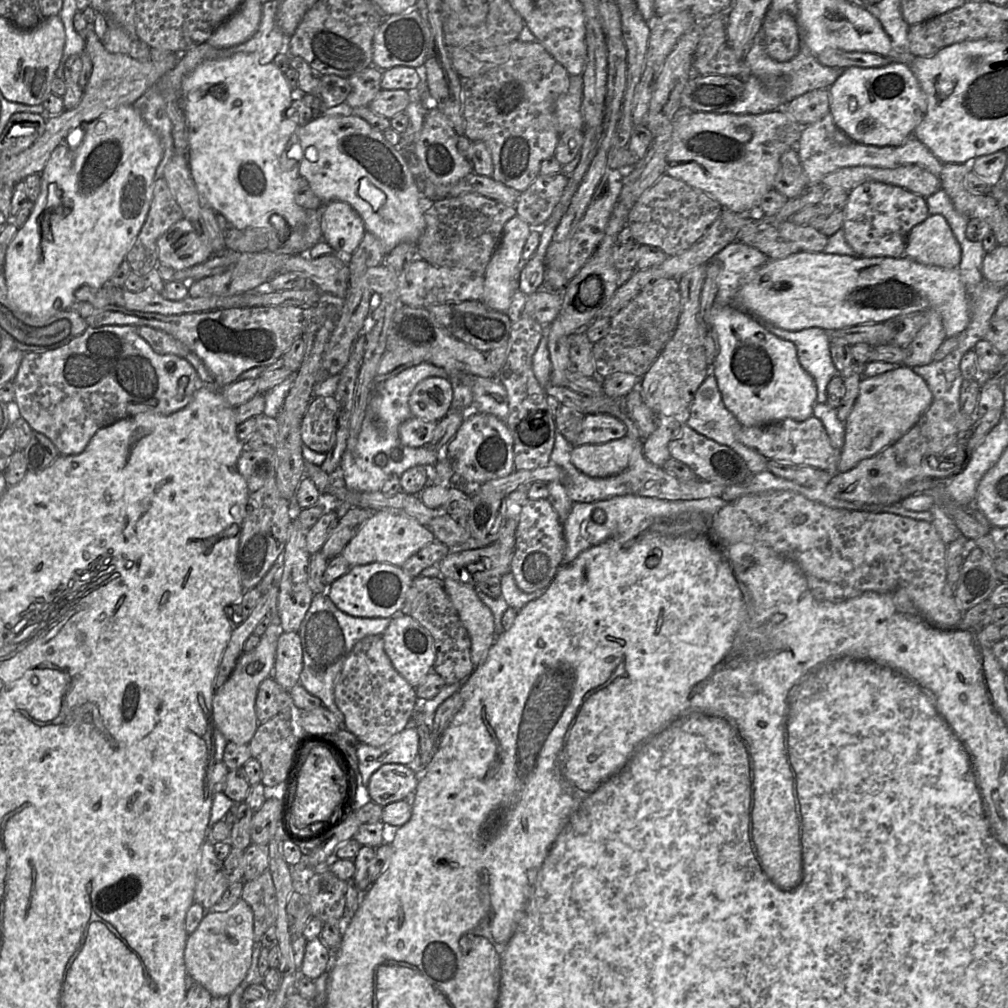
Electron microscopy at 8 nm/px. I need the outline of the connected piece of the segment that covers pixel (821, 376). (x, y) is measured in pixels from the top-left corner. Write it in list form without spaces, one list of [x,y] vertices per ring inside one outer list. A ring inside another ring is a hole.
[[[756,319],[756,321],[776,337],[795,344],[800,365],[815,381],[816,401],[826,403],[827,385],[836,374],[839,374],[831,358],[828,332],[821,328],[788,331],[763,320]]]

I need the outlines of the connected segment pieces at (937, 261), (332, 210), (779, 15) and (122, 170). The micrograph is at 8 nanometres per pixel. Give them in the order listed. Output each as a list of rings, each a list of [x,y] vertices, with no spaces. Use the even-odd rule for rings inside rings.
[[[933,214],[911,229],[904,256],[925,265],[958,268],[961,247],[945,217]]]
[[[333,200],[322,204],[322,239],[336,252],[353,254],[366,232],[360,215],[347,203]]]
[[[769,8],[761,29],[766,52],[772,59],[786,62],[797,55],[800,48],[800,30],[793,16]]]
[[[122,105],[105,112],[86,126],[84,137],[83,130],[77,128],[74,132],[70,133],[67,141],[54,149],[40,174],[41,192],[34,203],[33,211],[24,225],[18,228],[6,251],[3,273],[7,284],[8,298],[19,311],[36,318],[49,318],[59,311],[70,309],[70,306],[75,301],[75,292],[80,287],[86,285],[97,289],[108,284],[111,276],[130,250],[146,220],[153,199],[156,170],[162,157],[163,147],[159,136],[133,105]]]

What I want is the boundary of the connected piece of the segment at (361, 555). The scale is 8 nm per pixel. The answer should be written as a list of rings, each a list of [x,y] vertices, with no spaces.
[[[378,510],[360,526],[341,555],[350,566],[381,562],[401,567],[409,557],[434,541],[435,536],[431,529],[421,525],[415,518],[388,510]]]

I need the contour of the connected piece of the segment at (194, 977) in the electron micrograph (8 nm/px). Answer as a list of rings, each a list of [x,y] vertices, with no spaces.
[[[240,899],[227,911],[208,910],[197,929],[187,936],[184,947],[184,966],[187,977],[209,991],[212,997],[229,997],[247,975],[255,948],[253,911]]]

